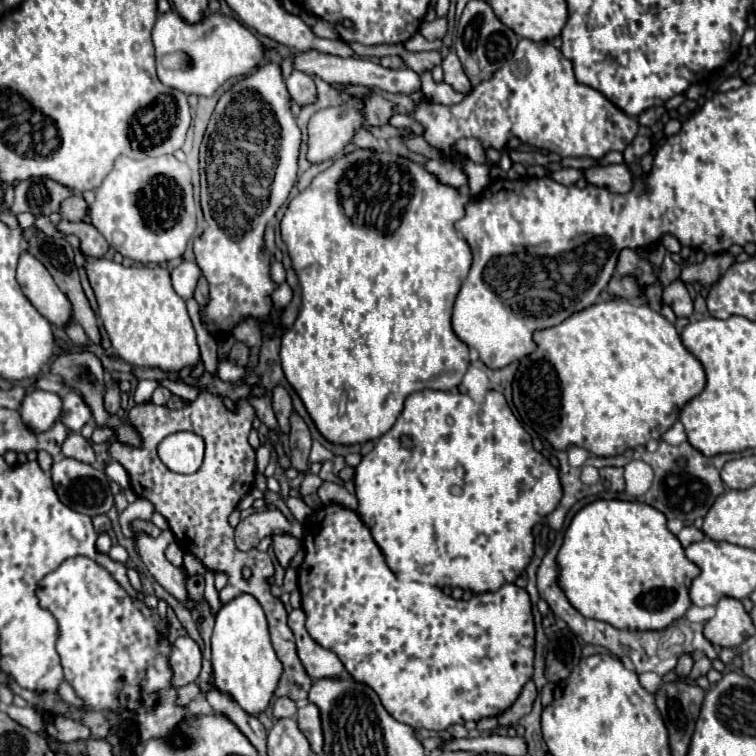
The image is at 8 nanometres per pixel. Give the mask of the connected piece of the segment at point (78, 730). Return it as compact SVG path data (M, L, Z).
M58 719L58 723L48 723L46 731L48 735L58 737L60 741L76 741L76 739L92 737L92 731L88 727L82 727L72 719Z

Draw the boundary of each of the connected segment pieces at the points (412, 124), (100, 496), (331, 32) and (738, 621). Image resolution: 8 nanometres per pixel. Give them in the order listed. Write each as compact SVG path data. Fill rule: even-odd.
M396 114L392 119L390 119L389 124L394 127L409 127L413 133L420 136L424 133L424 128L414 119L413 116Z
M64 457L62 461L56 461L52 465L50 473L52 473L54 491L66 507L70 507L78 513L84 513L88 517L96 517L96 515L108 513L108 509L114 505L114 495L108 487L108 477L102 469L82 463L82 461L76 461L76 459L70 459L70 457Z
M318 19L312 29L314 29L314 33L316 33L318 37L340 39L340 35L338 35L338 31L336 31L336 25L334 25L334 23L328 23L328 21L324 21L324 19Z
M722 597L716 605L716 615L704 627L706 639L722 647L738 647L752 633L752 619L742 601L734 597Z

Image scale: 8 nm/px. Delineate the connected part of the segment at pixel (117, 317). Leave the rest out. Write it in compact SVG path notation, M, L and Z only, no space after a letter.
M74 249L74 254L76 266L88 271L98 301L98 315L116 355L138 367L160 367L166 371L180 371L200 361L186 301L172 289L166 267L126 267L104 257L89 262L79 249Z

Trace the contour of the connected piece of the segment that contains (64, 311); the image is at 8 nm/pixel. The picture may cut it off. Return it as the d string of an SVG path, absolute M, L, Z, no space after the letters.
M24 251L20 255L16 273L16 279L28 301L52 325L64 327L72 317L72 305L68 305L68 297L64 297L64 293L58 289L48 269L30 251Z

